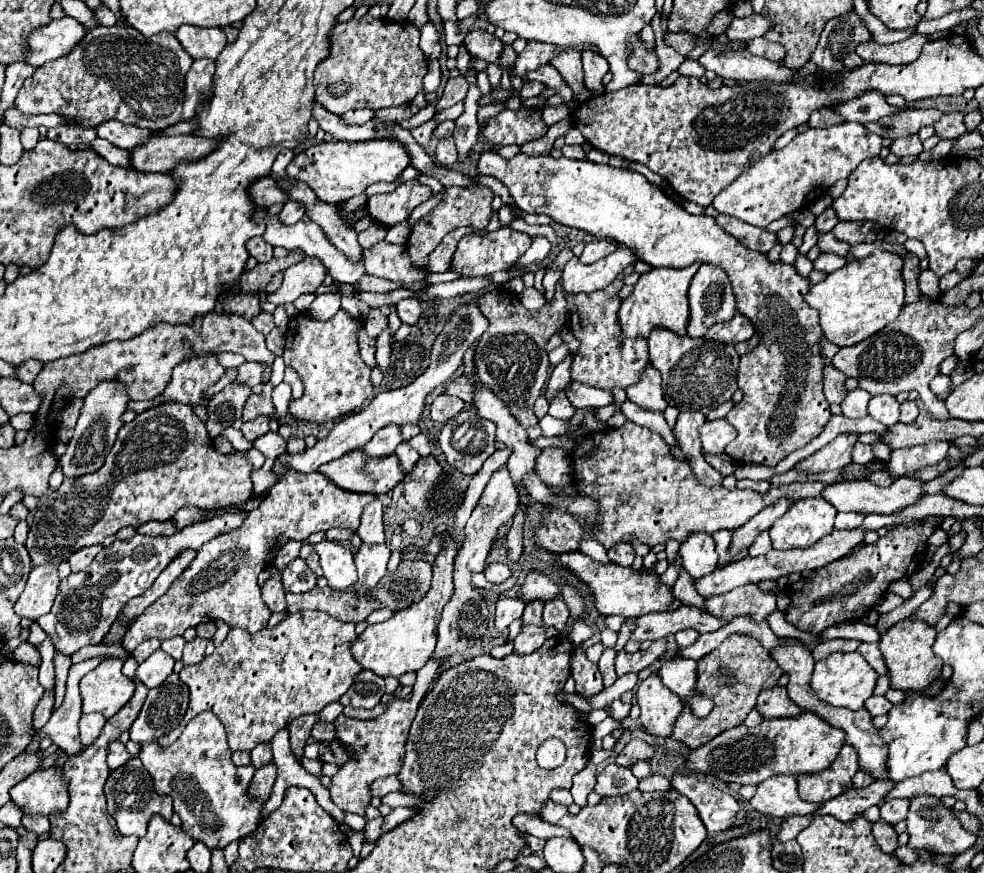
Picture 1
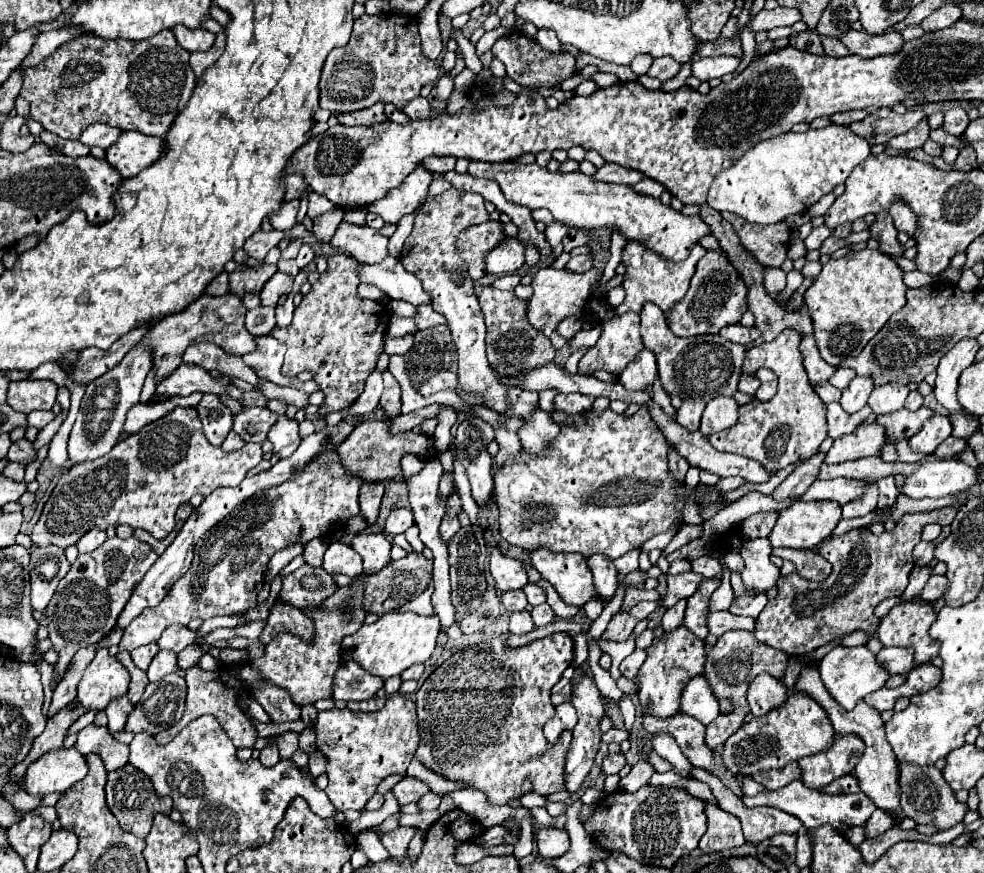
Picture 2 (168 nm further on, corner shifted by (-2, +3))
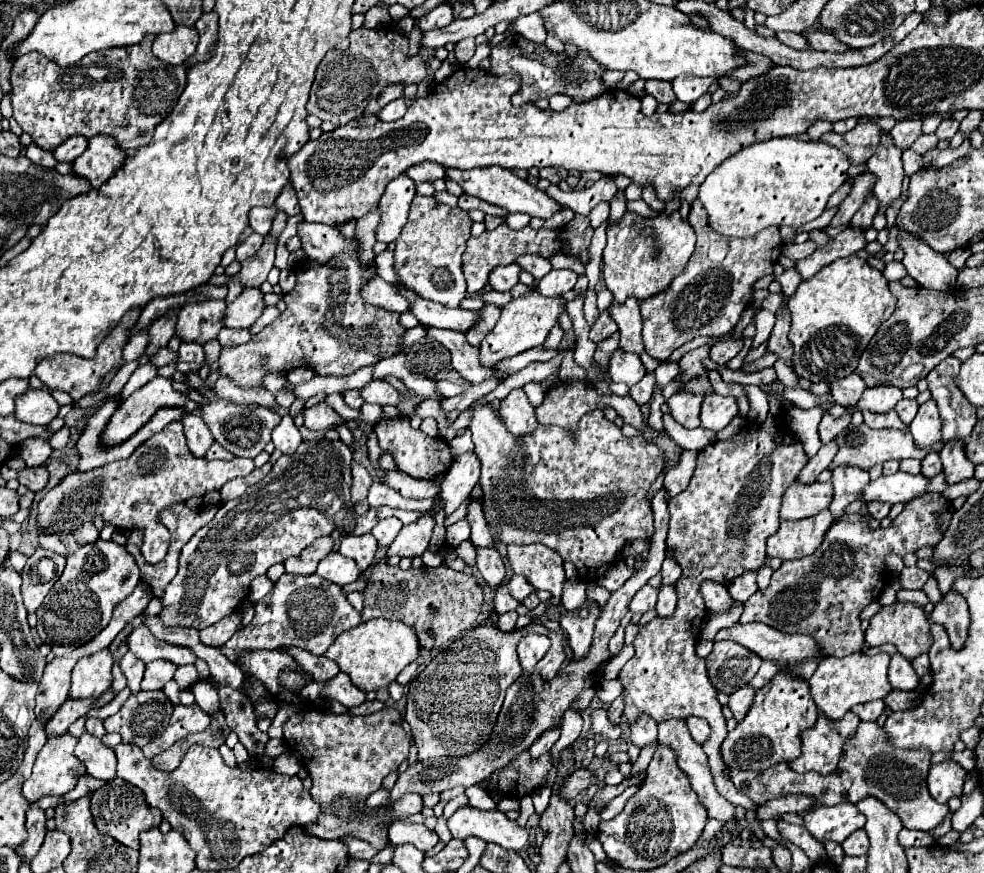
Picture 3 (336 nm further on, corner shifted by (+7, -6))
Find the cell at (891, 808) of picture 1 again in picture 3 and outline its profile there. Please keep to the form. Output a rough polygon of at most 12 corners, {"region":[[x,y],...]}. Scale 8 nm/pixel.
{"region":[[854,831],[842,849],[846,855],[866,855],[868,835]]}

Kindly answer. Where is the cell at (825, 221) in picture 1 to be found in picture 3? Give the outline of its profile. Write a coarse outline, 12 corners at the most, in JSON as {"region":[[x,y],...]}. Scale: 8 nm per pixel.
{"region":[[814,241],[786,245],[782,255],[800,261],[816,251]]}

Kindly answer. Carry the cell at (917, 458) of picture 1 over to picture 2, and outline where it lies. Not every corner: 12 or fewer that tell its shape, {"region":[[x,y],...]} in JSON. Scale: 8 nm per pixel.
{"region":[[933,414],[909,438],[909,446],[923,454],[951,436],[949,418]]}

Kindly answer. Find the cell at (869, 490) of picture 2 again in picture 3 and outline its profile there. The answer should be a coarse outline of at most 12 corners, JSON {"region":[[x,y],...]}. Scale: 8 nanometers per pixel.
{"region":[[842,467],[832,471],[834,501],[830,513],[840,519],[860,501],[870,483],[868,471]]}

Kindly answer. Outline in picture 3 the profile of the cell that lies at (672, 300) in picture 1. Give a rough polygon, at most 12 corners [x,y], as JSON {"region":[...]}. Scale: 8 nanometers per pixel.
{"region":[[626,211],[602,257],[618,303],[664,293],[694,253],[680,213]]}

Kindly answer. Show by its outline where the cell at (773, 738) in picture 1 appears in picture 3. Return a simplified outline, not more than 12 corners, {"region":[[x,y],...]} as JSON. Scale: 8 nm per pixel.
{"region":[[786,673],[764,685],[720,755],[762,773],[800,755],[818,709]]}

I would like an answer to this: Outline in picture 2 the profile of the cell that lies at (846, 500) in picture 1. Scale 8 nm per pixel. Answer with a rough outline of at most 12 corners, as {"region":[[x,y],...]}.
{"region":[[815,480],[805,494],[783,500],[835,500],[847,504],[863,494],[863,480]]}

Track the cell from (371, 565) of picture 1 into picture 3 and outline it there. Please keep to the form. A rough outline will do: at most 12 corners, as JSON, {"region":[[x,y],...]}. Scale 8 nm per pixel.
{"region":[[372,533],[348,535],[338,551],[364,571],[374,561],[378,543]]}

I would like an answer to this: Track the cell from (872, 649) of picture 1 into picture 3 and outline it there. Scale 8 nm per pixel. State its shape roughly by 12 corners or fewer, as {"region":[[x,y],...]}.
{"region":[[892,655],[888,681],[894,689],[912,691],[918,685],[910,661]]}

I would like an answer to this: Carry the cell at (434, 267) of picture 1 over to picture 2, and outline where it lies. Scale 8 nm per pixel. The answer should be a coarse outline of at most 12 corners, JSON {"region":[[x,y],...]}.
{"region":[[501,222],[465,228],[457,252],[469,276],[487,274],[485,254],[505,240]]}

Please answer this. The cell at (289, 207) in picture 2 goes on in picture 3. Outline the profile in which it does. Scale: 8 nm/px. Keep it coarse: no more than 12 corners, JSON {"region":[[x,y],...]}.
{"region":[[254,207],[250,227],[266,235],[276,217],[276,207]]}

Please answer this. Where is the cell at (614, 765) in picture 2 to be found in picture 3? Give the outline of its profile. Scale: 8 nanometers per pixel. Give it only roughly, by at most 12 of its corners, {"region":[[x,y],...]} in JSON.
{"region":[[576,769],[564,781],[562,797],[572,801],[596,783],[590,769]]}

